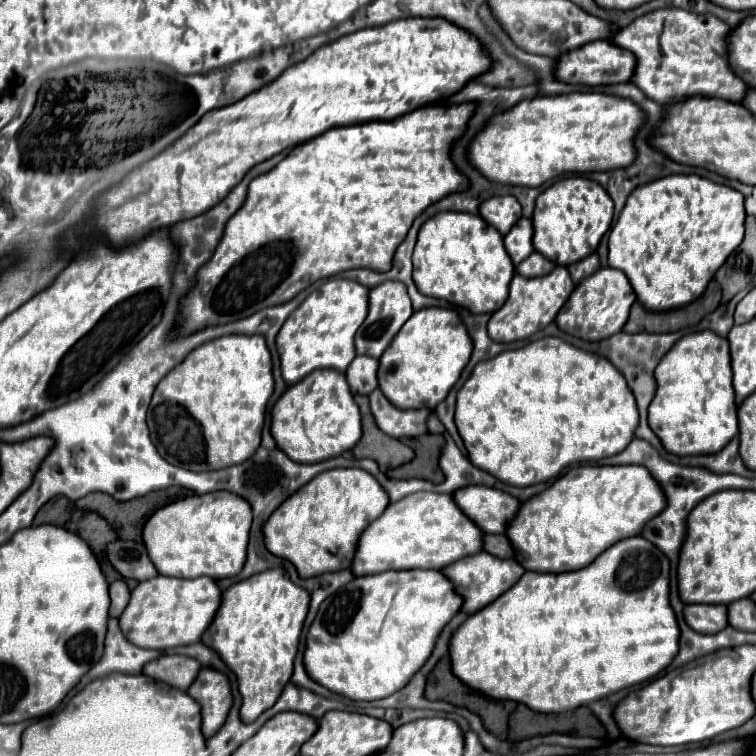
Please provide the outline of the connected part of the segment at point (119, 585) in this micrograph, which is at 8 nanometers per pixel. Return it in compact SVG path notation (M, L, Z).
M114 581L110 585L110 617L120 617L130 601L130 591L124 581Z

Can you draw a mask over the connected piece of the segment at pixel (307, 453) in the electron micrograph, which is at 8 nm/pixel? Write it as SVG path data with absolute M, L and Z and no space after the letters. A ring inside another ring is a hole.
M320 369L294 383L272 407L272 437L278 447L298 463L318 463L352 449L360 435L360 411L348 389L344 373L336 369Z

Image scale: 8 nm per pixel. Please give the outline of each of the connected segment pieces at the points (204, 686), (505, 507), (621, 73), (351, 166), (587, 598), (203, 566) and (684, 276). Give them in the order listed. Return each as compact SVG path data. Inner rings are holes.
M202 669L188 687L188 695L200 703L204 737L212 737L224 725L224 719L232 707L228 677L216 669Z
M484 485L462 487L452 493L452 499L484 533L506 533L506 525L520 507L512 495Z
M592 41L580 49L568 51L564 57L558 57L556 77L564 83L582 83L582 85L616 85L628 83L632 79L632 69L636 69L636 57L622 47L614 47L608 41Z
M460 103L456 107L444 107L444 105L426 105L420 107L412 113L406 113L402 117L396 117L392 121L368 121L368 123L360 123L360 125L348 125L348 127L334 127L330 131L326 131L324 135L298 145L294 151L290 151L286 155L286 159L282 159L272 171L258 175L250 187L248 187L248 199L244 203L244 207L240 207L240 211L228 221L228 227L224 231L224 239L220 241L220 247L214 251L212 259L206 263L206 267L202 267L198 271L198 281L194 291L190 291L190 295L184 299L182 303L182 311L180 317L182 325L184 325L184 333L194 333L206 325L214 325L214 323L230 323L230 321L238 321L244 319L264 307L272 307L272 305L280 305L290 301L294 295L298 295L302 289L306 289L308 285L312 285L318 279L326 279L330 275L348 271L348 269L358 269L358 267L366 267L366 269L374 269L374 271L388 271L392 267L392 257L396 253L396 247L404 241L412 221L416 219L418 213L422 213L428 205L444 199L450 193L458 193L458 191L466 191L470 189L470 181L468 177L464 177L456 165L450 159L450 149L456 143L456 139L460 139L464 135L464 127L468 127L468 119L472 117L472 103Z
M628 537L622 539L620 543L614 543L612 547L608 547L608 551L604 551L600 557L594 559L594 563L590 563L588 567L582 567L578 571L568 571L568 573L536 573L536 571L526 571L518 583L508 589L502 597L498 597L494 603L490 603L488 607L476 611L474 615L470 615L452 635L450 639L450 665L452 665L452 673L466 683L468 687L492 697L492 699L508 699L508 701L518 701L524 703L526 707L530 707L532 711L540 711L540 713L564 713L564 711L572 711L578 709L582 705L588 705L590 701L598 701L608 697L610 693L616 693L620 689L626 687L634 687L640 683L650 681L652 677L656 677L662 669L666 669L676 651L678 651L678 623L674 617L674 611L670 607L668 601L668 575L670 575L670 563L668 557L652 547L652 543L648 543L644 537Z
M216 491L206 495L192 495L172 501L146 521L142 537L148 545L148 557L156 563L156 571L170 577L212 577L224 579L240 573L246 561L246 545L252 525L252 507L242 497Z
M672 175L636 187L624 205L618 223L610 233L608 263L624 271L636 291L636 299L648 311L670 311L684 307L698 299L708 287L714 273L726 261L726 257L744 239L744 197L736 189L716 185L698 175Z

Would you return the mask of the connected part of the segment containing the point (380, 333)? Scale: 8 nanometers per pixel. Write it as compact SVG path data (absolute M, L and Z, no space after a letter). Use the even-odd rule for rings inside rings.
M384 281L384 283L372 287L368 299L370 299L368 301L368 317L360 325L360 331L356 333L356 353L380 359L380 355L386 351L386 347L394 339L394 335L400 331L400 327L412 315L412 303L408 299L404 283L400 283L400 281Z

